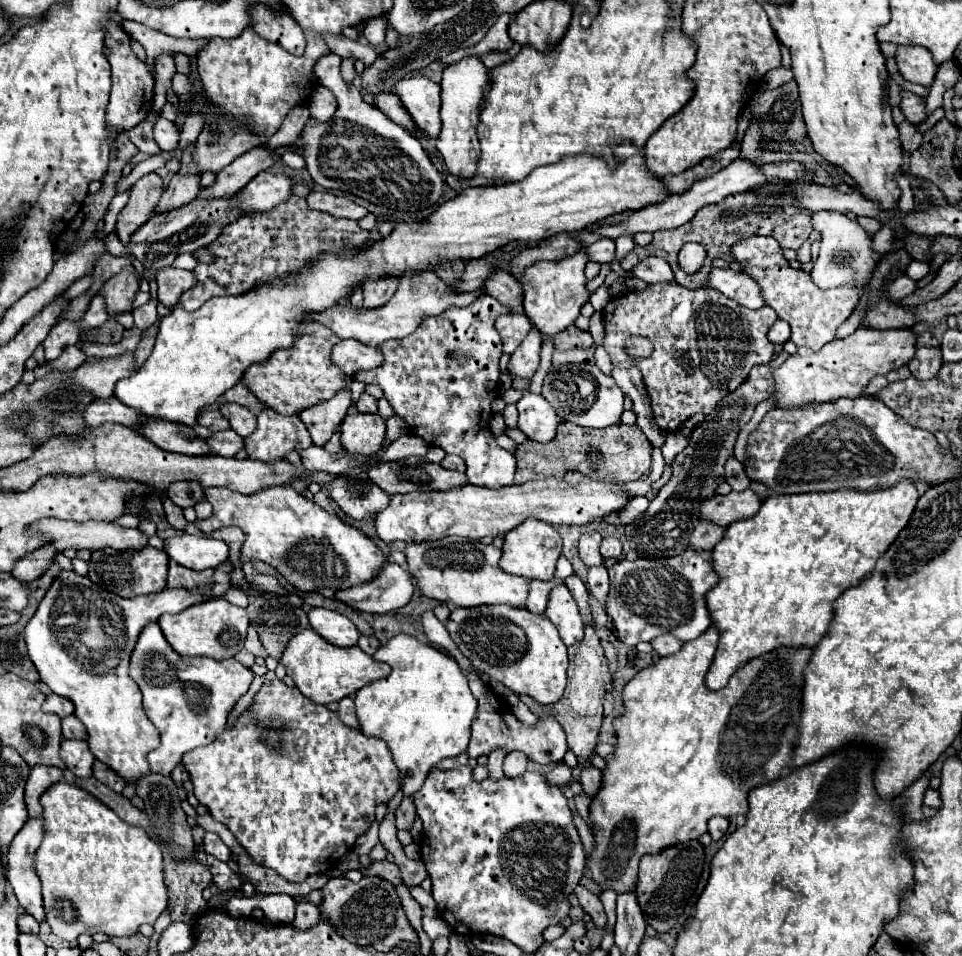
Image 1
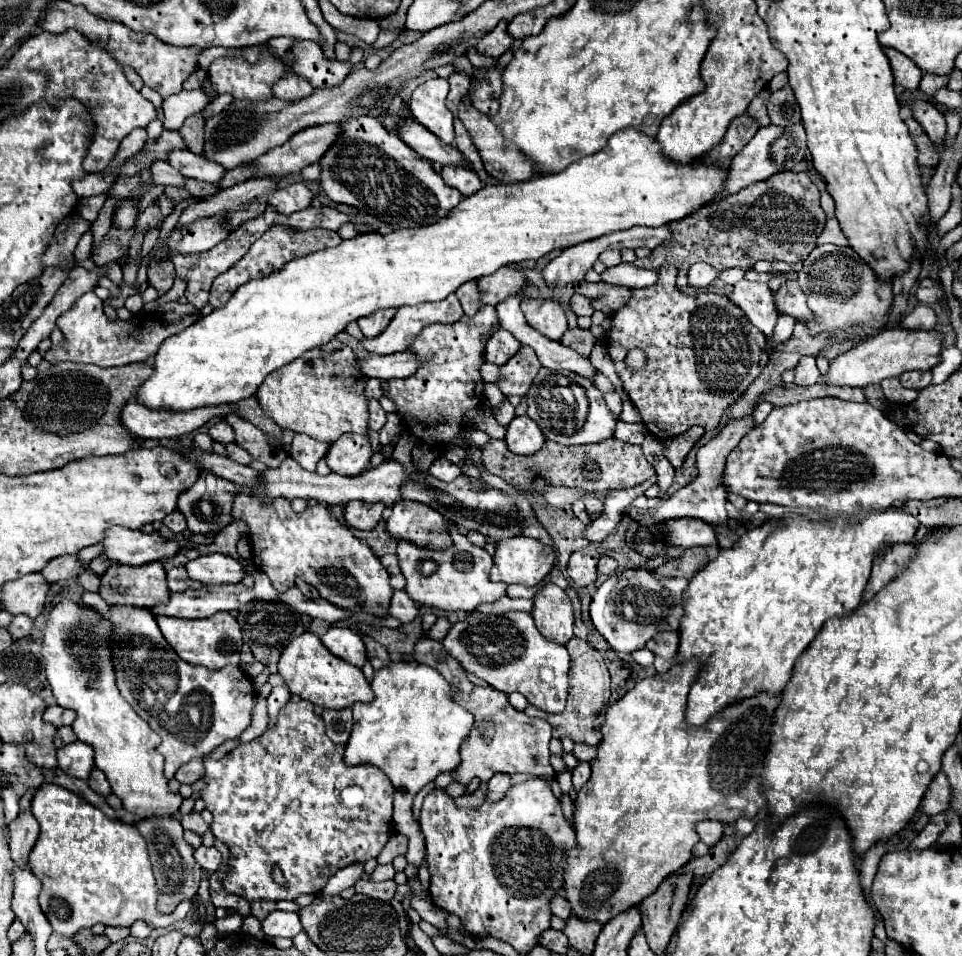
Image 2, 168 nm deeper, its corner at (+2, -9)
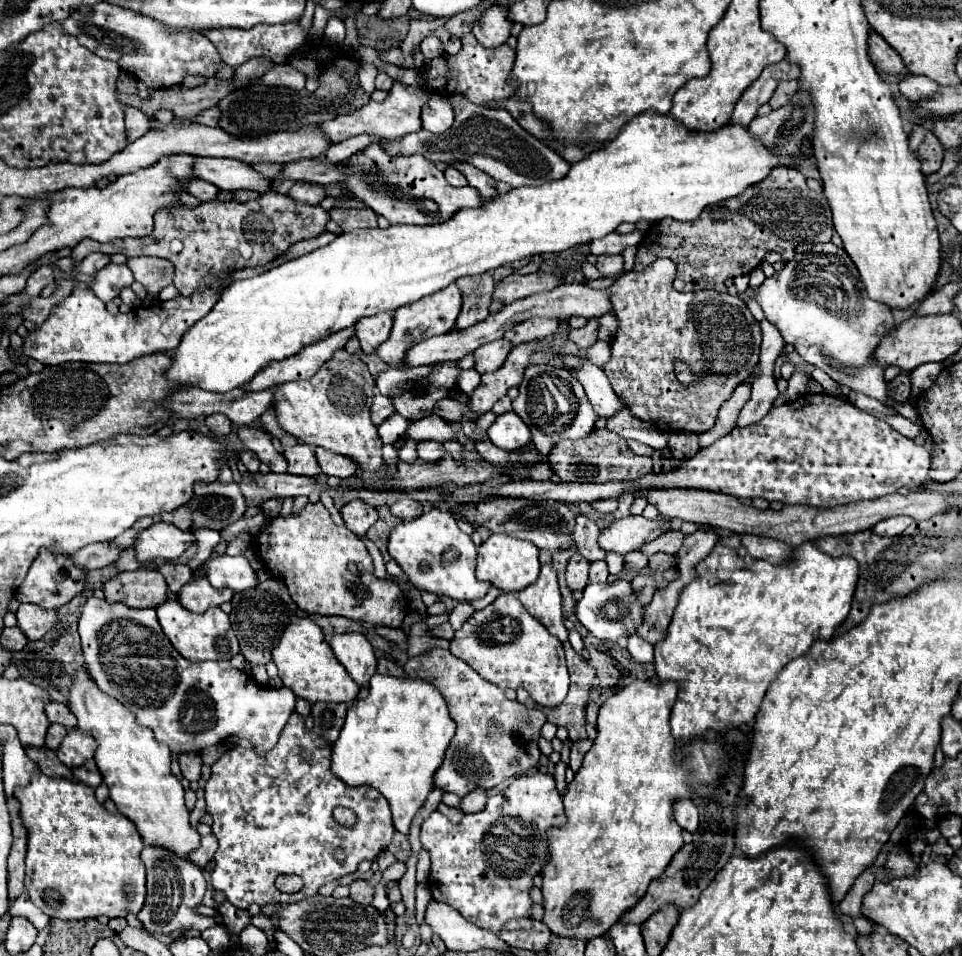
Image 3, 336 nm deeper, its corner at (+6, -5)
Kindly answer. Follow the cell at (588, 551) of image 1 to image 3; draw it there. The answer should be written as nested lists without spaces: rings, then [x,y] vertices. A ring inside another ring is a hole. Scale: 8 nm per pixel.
[[[573,553],[565,573],[567,587],[571,591],[583,591],[587,587],[587,573],[589,573],[589,563],[579,553]]]

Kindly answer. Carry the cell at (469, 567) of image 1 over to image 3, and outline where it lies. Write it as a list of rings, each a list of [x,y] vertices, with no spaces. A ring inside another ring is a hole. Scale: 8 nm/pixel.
[[[431,507],[421,517],[395,525],[389,535],[389,555],[421,591],[431,591],[439,597],[447,595],[457,601],[473,601],[491,589],[489,583],[475,577],[475,543],[457,527],[455,517],[449,511],[441,511],[441,507]]]

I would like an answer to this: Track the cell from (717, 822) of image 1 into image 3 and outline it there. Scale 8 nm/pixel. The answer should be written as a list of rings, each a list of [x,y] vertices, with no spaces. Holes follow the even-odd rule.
[[[679,799],[673,803],[673,817],[681,829],[695,833],[699,827],[699,811],[691,799]]]

